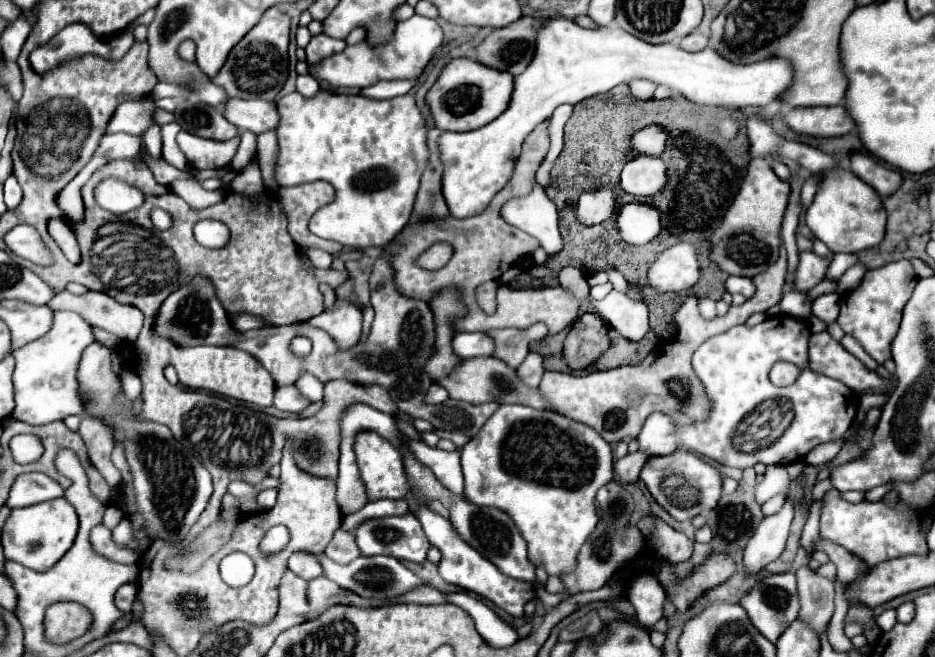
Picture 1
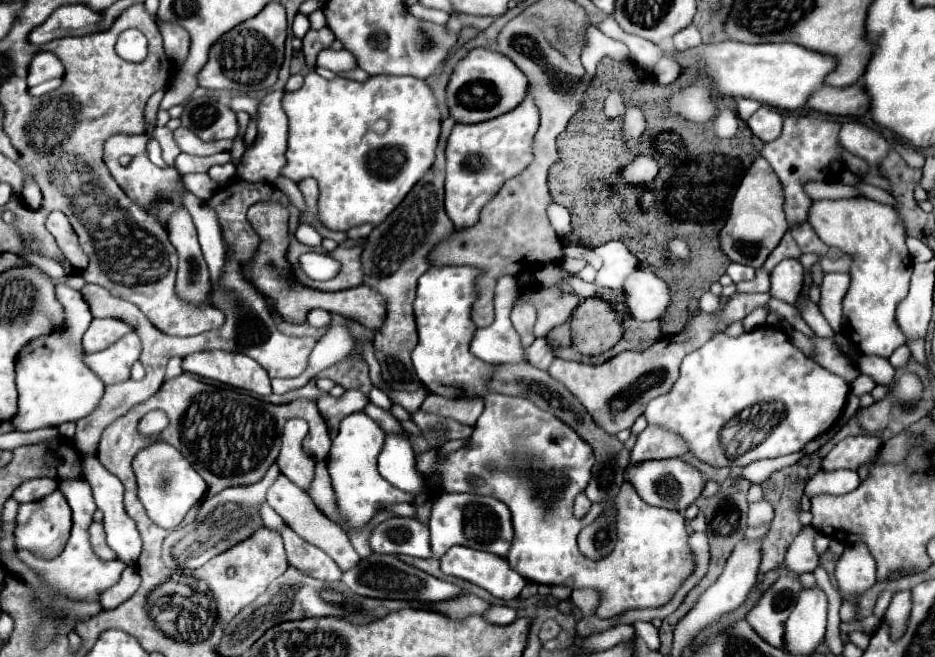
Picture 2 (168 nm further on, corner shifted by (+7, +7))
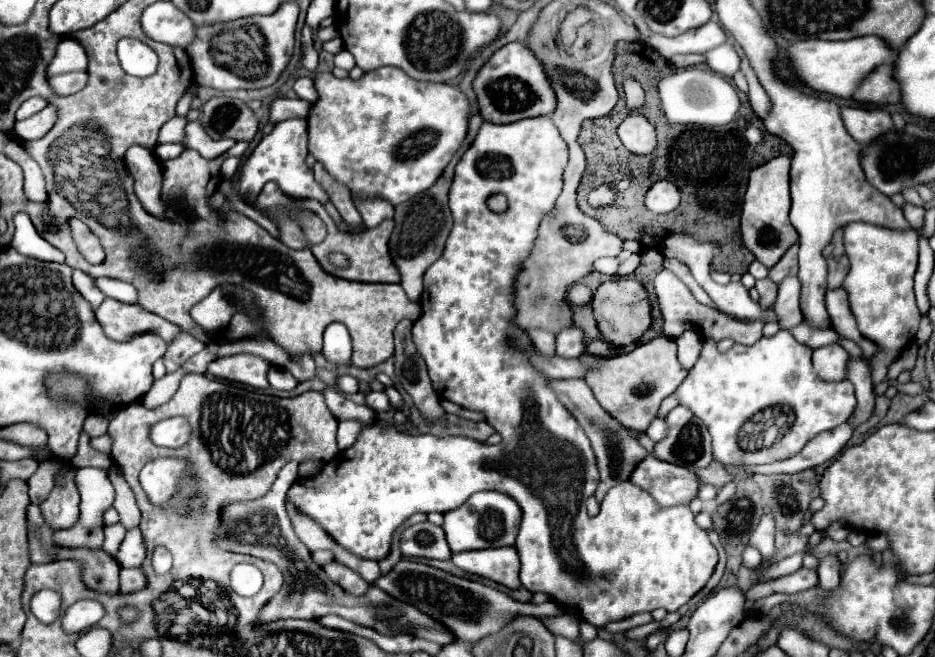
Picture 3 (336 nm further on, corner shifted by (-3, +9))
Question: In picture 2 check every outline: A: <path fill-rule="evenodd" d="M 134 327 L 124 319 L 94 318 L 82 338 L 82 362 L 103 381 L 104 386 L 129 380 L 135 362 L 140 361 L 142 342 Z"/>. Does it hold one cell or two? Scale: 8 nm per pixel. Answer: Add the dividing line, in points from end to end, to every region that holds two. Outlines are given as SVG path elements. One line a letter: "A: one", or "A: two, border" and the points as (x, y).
A: two, border (133, 332), (126, 333), (114, 343), (99, 351), (83, 352)

